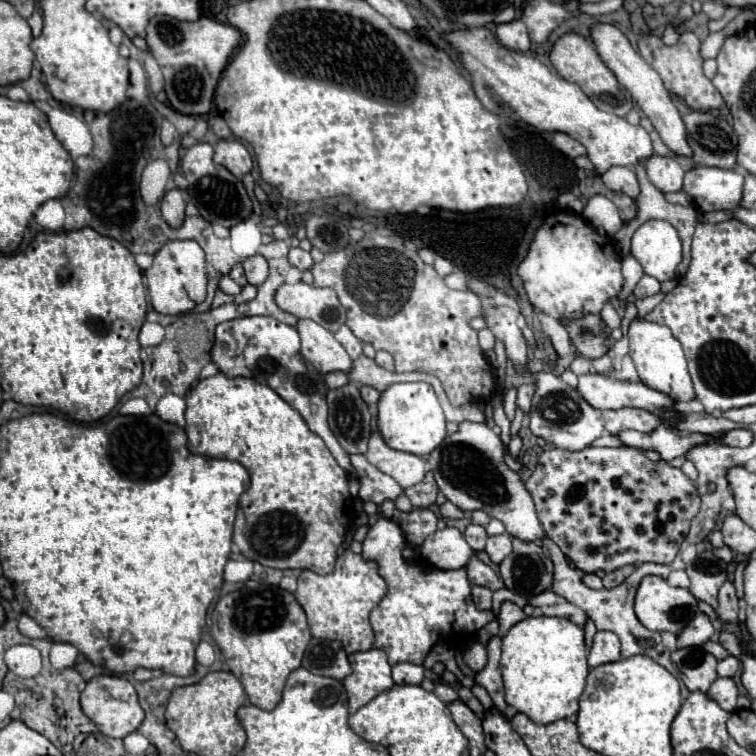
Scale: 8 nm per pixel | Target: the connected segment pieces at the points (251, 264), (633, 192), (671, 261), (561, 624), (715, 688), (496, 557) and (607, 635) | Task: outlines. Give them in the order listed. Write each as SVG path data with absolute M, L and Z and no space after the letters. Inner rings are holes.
M257 254L257 256L247 258L247 260L243 262L243 268L245 268L245 276L247 276L249 284L253 284L253 286L261 286L261 284L265 282L269 266L267 266L267 260L265 260L263 256Z
M613 166L613 168L609 168L601 176L601 180L613 192L623 192L623 194L627 194L631 198L637 198L637 194L639 194L639 184L637 184L637 178L635 178L633 168Z
M647 220L645 224L641 224L631 240L631 254L639 260L639 264L643 266L645 274L657 278L659 282L665 280L673 280L675 278L675 268L681 262L681 240L677 230L665 222L665 220Z
M531 616L515 624L503 636L503 654L499 662L499 672L505 682L507 704L517 712L529 716L535 724L551 724L561 718L571 718L579 712L579 696L585 688L589 674L587 650L585 650L585 632L567 618L549 618L549 616Z
M717 678L709 688L709 696L713 696L713 700L717 700L717 704L721 704L727 712L733 712L739 690L733 678Z
M501 534L501 536L489 536L487 538L487 548L485 552L489 554L491 562L495 564L501 564L505 560L505 556L509 556L513 550L511 546L511 538L507 534Z
M597 632L593 640L593 648L589 652L589 666L601 666L609 662L617 662L621 658L621 642L613 632Z

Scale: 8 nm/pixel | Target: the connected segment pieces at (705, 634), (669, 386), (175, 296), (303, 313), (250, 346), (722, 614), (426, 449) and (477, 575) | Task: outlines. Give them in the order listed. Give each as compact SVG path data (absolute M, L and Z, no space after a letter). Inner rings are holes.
M697 612L697 616L687 624L687 628L677 636L677 648L687 646L703 646L707 640L711 640L715 634L715 628L707 614Z
M635 318L629 326L629 356L641 376L643 384L649 388L657 388L659 392L669 392L669 396L677 396L677 400L691 400L693 398L693 382L687 370L687 360L683 354L681 344L677 344L675 336L669 328L661 324L647 322L643 318Z
M171 240L171 242L167 242L153 256L151 268L145 272L145 276L147 276L147 290L149 290L149 296L151 296L153 308L157 312L161 312L161 314L183 314L183 312L191 312L197 304L201 304L205 300L205 288L207 288L208 280L213 280L213 278L217 278L217 274L221 274L215 270L215 276L209 278L208 272L213 269L215 270L213 266L206 262L206 255L203 252L203 248L195 240Z
M305 282L283 284L277 290L277 304L293 316L315 320L331 332L337 332L341 322L345 324L345 308L341 310L341 302L331 288L317 288Z
M245 316L245 318L221 322L215 328L215 342L213 342L213 348L211 348L211 358L213 358L213 364L225 376L245 376L245 378L253 378L253 380L257 380L261 384L269 384L269 388L273 388L289 406L293 406L303 416L303 420L307 422L309 430L325 440L325 446L333 452L333 456L341 464L341 468L345 468L345 472L351 478L357 478L355 472L353 472L353 466L349 464L347 452L341 448L341 444L337 442L337 438L333 436L333 432L327 426L327 404L323 404L327 386L325 386L323 374L319 370L315 370L301 356L301 352L299 352L299 334L297 334L297 330L293 326L287 326L287 324L283 324L283 322L279 322L279 320L271 318L271 316Z
M725 582L719 590L719 608L717 608L717 618L723 624L739 624L737 618L737 596L735 588L731 582Z
M411 382L411 384L393 384L379 398L379 414L377 426L385 444L393 450L409 452L415 456L429 456L441 440L445 438L445 416L441 404L433 392L433 388L425 382Z
M471 556L469 562L467 562L467 578L469 578L469 584L471 586L483 586L483 588L489 588L489 590L499 590L503 588L505 584L501 584L501 578L497 572L491 570L491 566L483 564L479 558Z

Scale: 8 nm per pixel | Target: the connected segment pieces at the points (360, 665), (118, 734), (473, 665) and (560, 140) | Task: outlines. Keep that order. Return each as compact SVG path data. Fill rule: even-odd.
M379 648L349 654L349 662L353 672L343 680L343 686L349 696L349 712L353 714L377 694L389 690L393 678L387 656Z
M109 674L95 676L87 682L85 690L81 692L81 710L91 722L95 722L99 732L111 738L125 738L127 734L135 732L145 718L133 684L121 676L109 676Z
M475 642L465 654L463 654L463 662L473 670L473 672L479 672L485 668L487 664L487 650L483 644Z
M557 132L557 134L553 136L553 146L555 146L557 150L561 150L561 152L563 152L565 156L569 156L569 158L585 156L585 146L583 146L581 142L573 140L571 136L561 134L561 132Z

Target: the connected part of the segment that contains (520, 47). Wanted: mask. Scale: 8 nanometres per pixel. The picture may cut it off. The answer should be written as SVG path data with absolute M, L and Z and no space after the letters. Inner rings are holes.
M511 20L507 24L499 24L497 26L497 40L517 52L527 52L531 42L527 36L527 28L521 20Z

